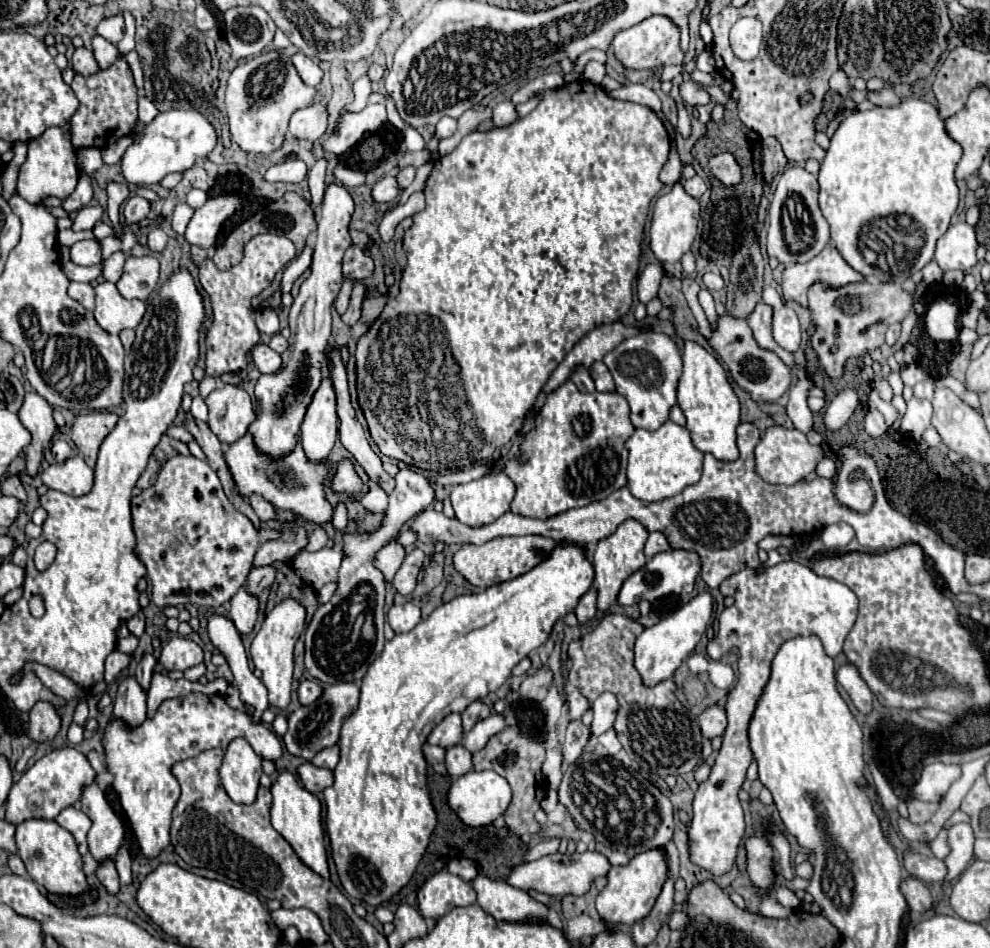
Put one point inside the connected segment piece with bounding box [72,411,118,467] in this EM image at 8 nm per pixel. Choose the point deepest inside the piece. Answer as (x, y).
(88, 431)

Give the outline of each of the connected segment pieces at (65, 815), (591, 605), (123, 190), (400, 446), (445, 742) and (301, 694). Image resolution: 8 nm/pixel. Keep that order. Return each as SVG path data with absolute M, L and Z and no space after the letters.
M66 807L66 809L62 809L62 811L58 813L56 821L74 835L74 839L76 839L76 843L78 843L80 855L86 855L86 853L88 853L86 833L88 833L88 829L90 829L90 825L92 825L90 817L88 817L86 813L82 813L82 811L74 809L74 807Z
M592 587L580 597L574 613L578 617L578 623L586 623L586 621L590 621L596 615L596 611L598 611L596 609L596 589Z
M108 181L106 191L108 191L108 217L112 221L114 235L120 237L122 229L120 229L120 223L118 223L118 207L124 199L128 199L130 192L124 183L114 183L114 181Z
M580 79L580 81L574 81L574 83L566 83L558 89L546 89L540 93L540 103L520 121L514 121L502 129L492 129L492 131L472 131L468 133L460 145L436 159L434 163L434 169L426 181L426 187L424 187L424 195L426 195L426 207L424 211L416 213L414 215L414 225L405 231L403 237L403 249L407 254L407 264L403 271L402 281L400 281L400 293L384 305L380 317L374 321L374 325L368 329L368 333L364 333L360 339L358 339L358 345L356 345L356 391L358 391L358 403L364 411L364 417L368 421L368 429L370 429L370 435L376 443L376 447L380 449L380 453L384 453L386 457L392 457L392 459L398 459L398 461L404 461L408 465L414 465L414 467L420 467L420 469L428 469L428 471L454 471L454 469L460 469L460 467L466 467L466 465L472 465L476 461L490 461L494 451L504 447L506 443L510 443L518 431L522 429L522 421L524 417L528 415L528 411L534 407L536 403L536 397L538 393L542 391L542 387L546 385L550 373L562 363L562 359L566 357L566 353L594 327L602 325L602 321L616 321L620 319L622 315L628 313L630 305L632 305L632 281L638 273L638 265L640 265L640 243L642 243L642 233L644 233L644 225L646 225L646 219L648 219L648 209L650 209L650 201L656 193L662 191L664 183L658 179L664 163L668 161L668 151L670 151L670 137L668 137L668 131L664 127L664 123L660 121L660 117L646 105L638 105L638 103L632 103L632 101L620 101L620 99L612 99L604 89L600 89L598 85L592 85L590 81L586 79Z
M450 713L448 717L444 717L444 719L434 727L434 731L432 731L430 737L428 737L428 743L448 749L448 747L454 747L454 745L462 743L462 739L464 739L462 719L460 719L458 713Z
M304 679L304 681L300 683L300 687L298 687L298 701L300 701L302 705L314 703L320 695L322 695L322 687L320 687L316 681Z

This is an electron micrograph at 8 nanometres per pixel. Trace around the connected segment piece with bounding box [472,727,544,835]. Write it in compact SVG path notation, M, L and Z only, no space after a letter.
M506 727L504 731L492 735L490 741L486 743L486 747L480 749L478 753L474 753L474 757L472 757L476 771L492 769L498 775L508 779L508 783L512 787L512 801L510 801L508 809L504 811L504 821L506 821L506 827L510 831L514 831L516 835L538 833L542 829L542 825L534 819L534 813L540 807L540 801L544 799L544 783L540 777L542 761L544 761L544 743L528 737L526 733L518 733L514 727Z

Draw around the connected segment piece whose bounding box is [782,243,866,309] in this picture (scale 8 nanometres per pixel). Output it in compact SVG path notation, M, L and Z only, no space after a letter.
M830 243L824 247L820 255L816 255L808 263L788 265L782 273L782 297L784 301L798 303L800 307L808 307L808 289L820 281L830 289L844 287L848 283L864 281L866 277L854 271L838 253L838 249Z

